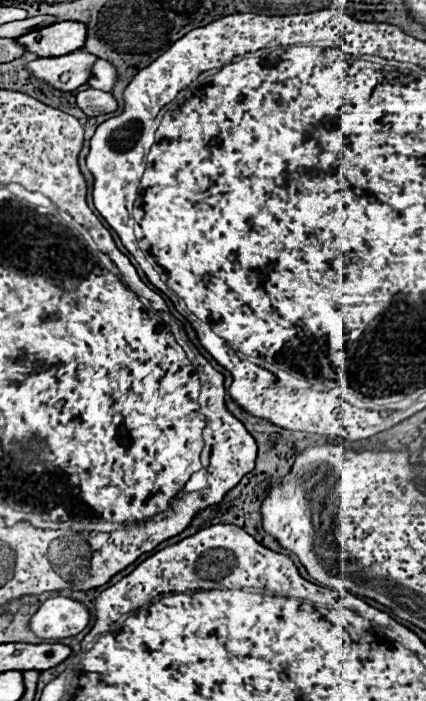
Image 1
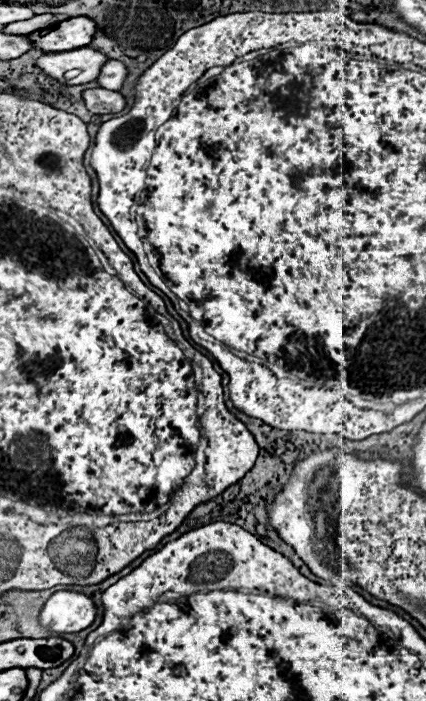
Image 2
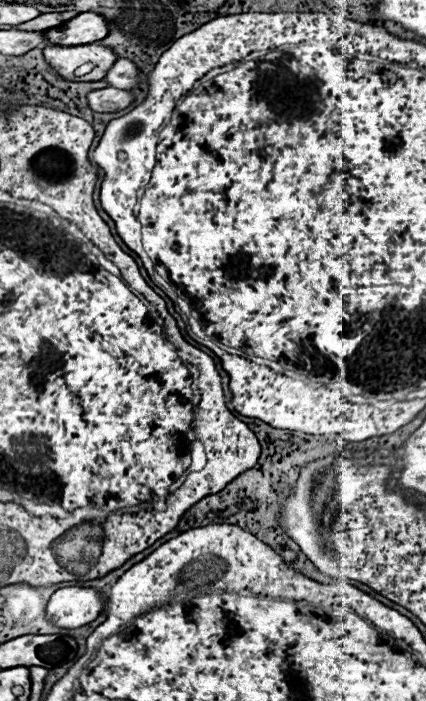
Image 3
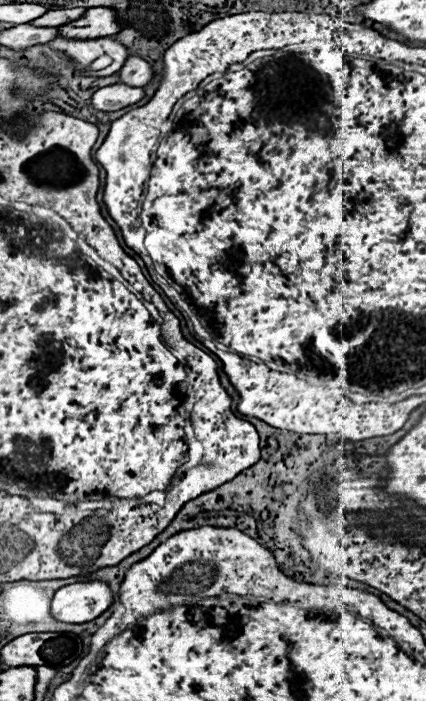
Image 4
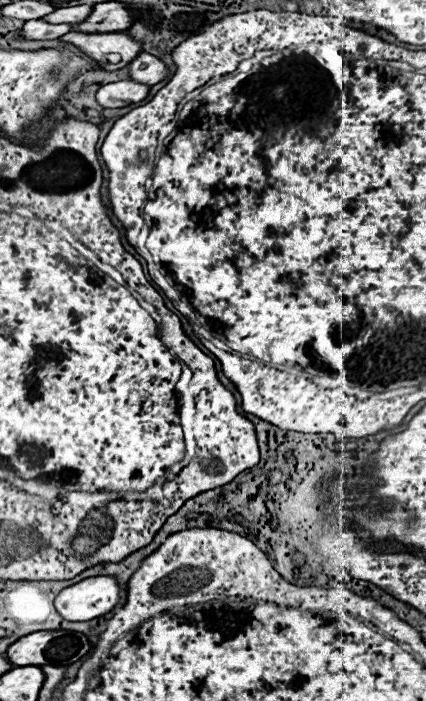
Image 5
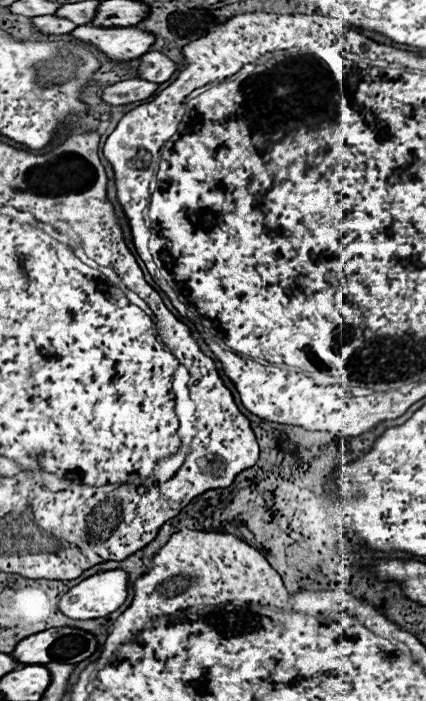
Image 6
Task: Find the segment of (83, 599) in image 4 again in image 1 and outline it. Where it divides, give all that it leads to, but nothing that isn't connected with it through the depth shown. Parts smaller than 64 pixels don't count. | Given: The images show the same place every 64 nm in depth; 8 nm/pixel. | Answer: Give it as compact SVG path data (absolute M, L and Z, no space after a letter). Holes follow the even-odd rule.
M54 596L32 616L32 632L46 640L60 640L76 636L88 626L88 622L90 610L86 604L66 596Z

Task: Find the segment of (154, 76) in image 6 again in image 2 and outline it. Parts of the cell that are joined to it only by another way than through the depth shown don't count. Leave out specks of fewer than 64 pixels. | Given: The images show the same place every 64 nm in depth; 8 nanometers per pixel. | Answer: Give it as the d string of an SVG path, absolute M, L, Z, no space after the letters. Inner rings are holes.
M108 60L102 66L100 78L96 82L100 86L108 86L108 90L122 90L122 86L126 82L126 76L128 76L128 70L126 70L124 62L120 62L120 60Z

